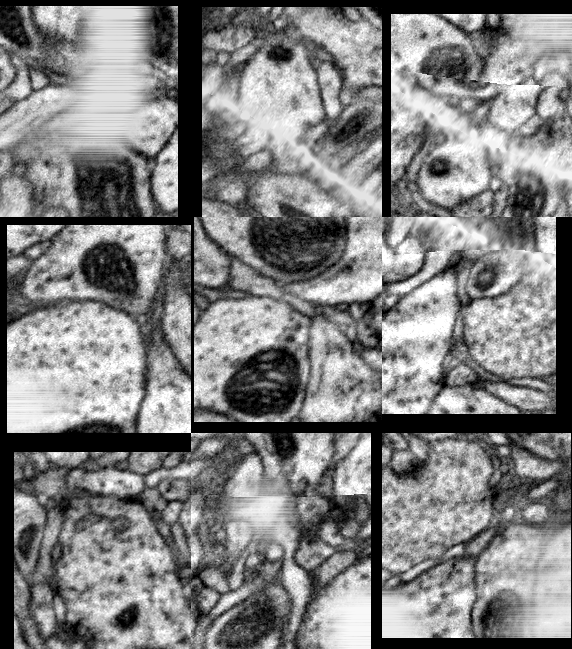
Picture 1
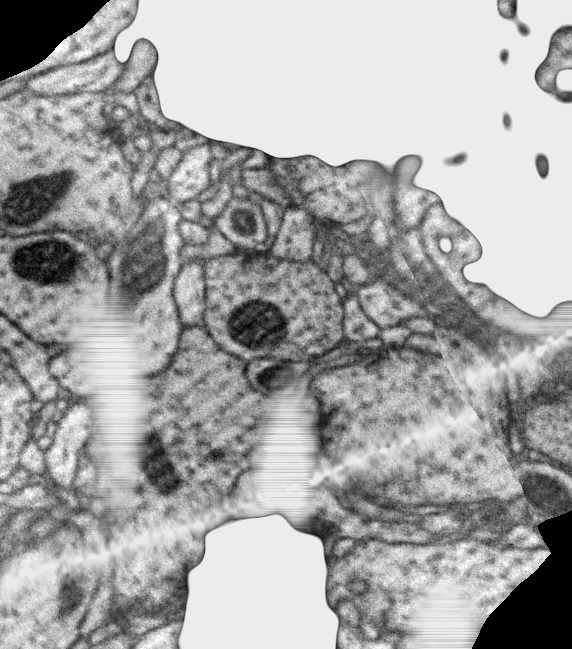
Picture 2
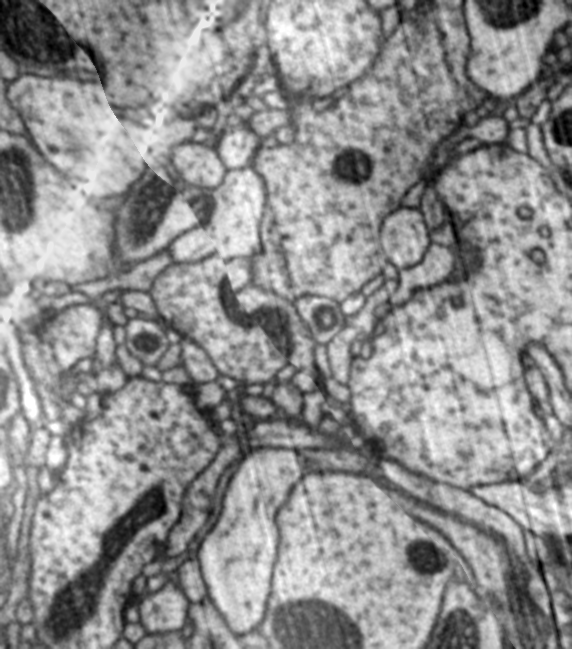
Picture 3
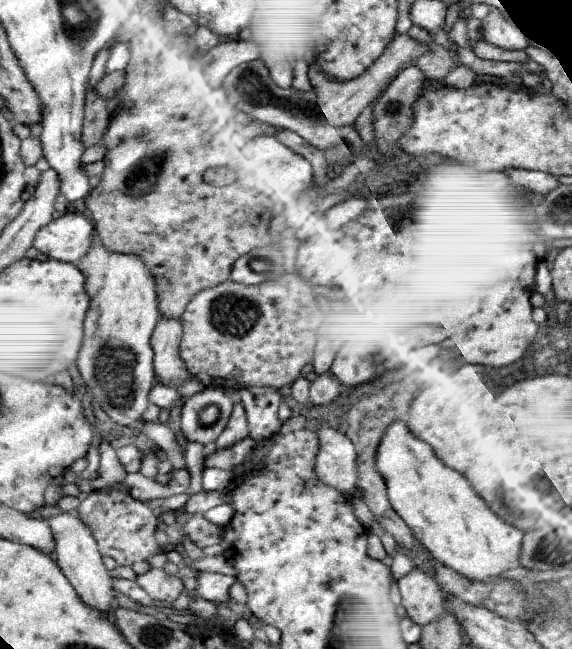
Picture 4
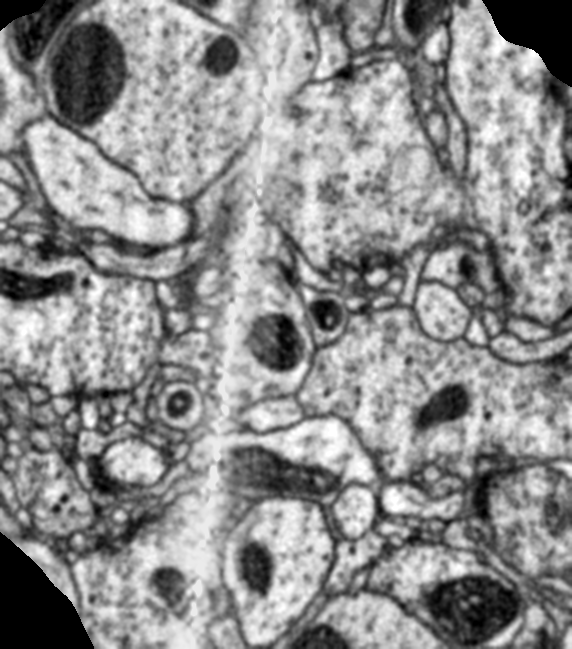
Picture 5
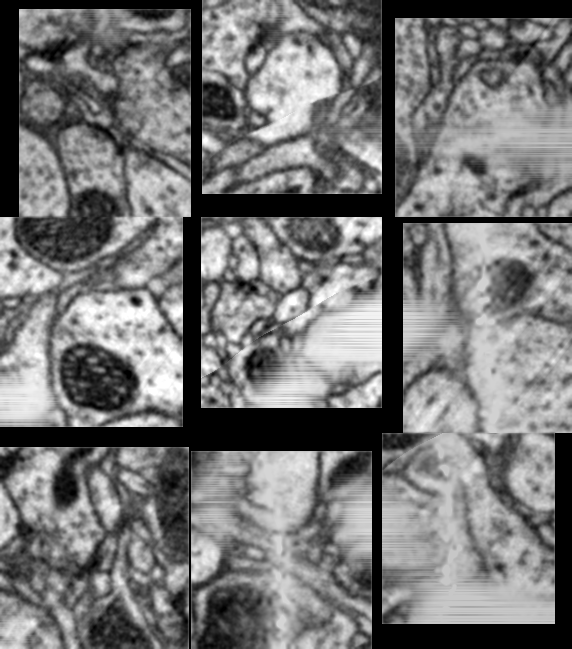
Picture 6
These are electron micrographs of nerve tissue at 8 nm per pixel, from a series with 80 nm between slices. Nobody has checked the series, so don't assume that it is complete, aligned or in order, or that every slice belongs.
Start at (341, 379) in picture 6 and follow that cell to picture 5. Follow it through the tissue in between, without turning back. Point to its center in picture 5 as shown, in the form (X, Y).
(179, 405)

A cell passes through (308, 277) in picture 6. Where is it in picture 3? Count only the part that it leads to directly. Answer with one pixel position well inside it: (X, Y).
(200, 243)

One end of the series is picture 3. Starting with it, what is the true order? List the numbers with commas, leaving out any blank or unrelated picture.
3, 5, 2, 4, 1, 6

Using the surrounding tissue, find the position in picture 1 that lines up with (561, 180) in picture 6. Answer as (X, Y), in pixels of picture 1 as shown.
(49, 627)

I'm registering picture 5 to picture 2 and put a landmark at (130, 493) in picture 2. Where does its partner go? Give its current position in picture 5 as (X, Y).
(465, 434)

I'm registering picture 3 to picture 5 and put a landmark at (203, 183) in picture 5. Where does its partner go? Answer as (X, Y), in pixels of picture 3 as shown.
(318, 481)

